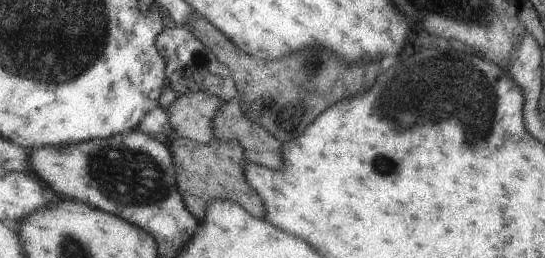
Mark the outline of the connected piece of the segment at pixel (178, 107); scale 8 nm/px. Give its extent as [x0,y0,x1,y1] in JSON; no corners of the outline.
[167,91,224,143]

